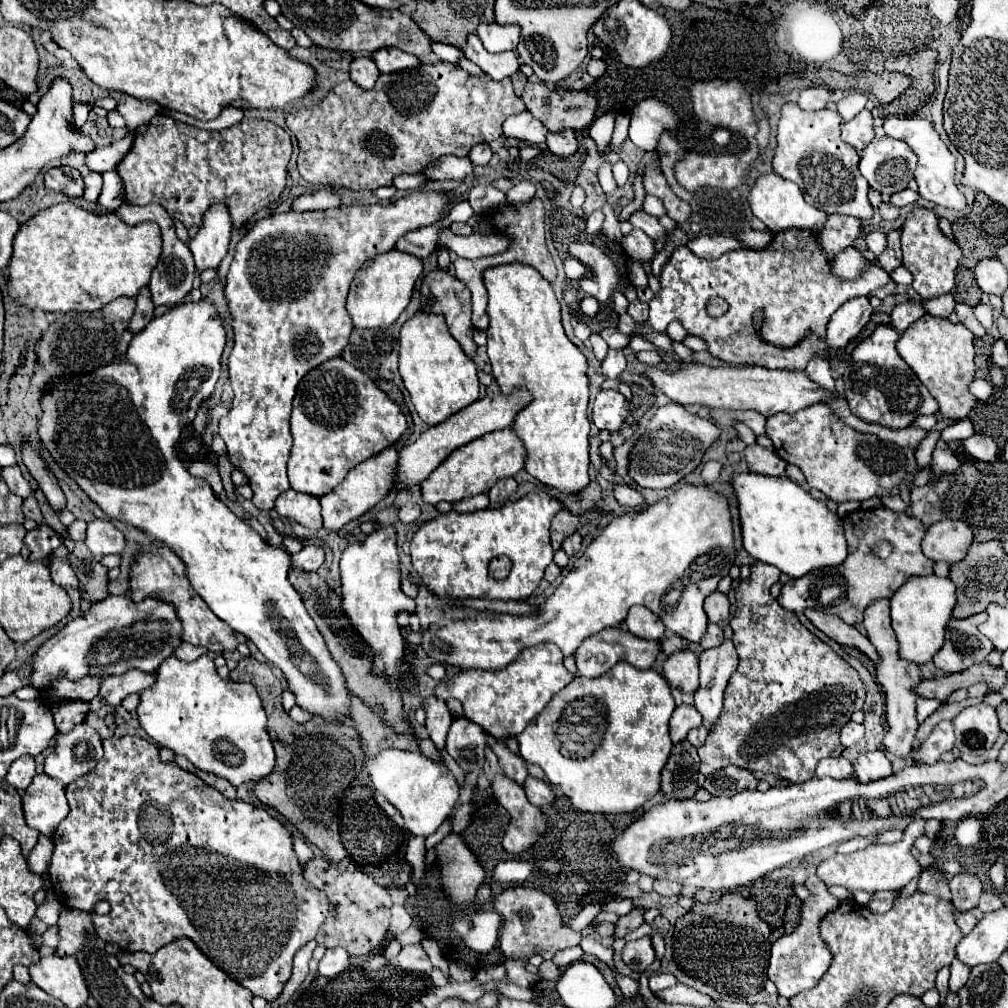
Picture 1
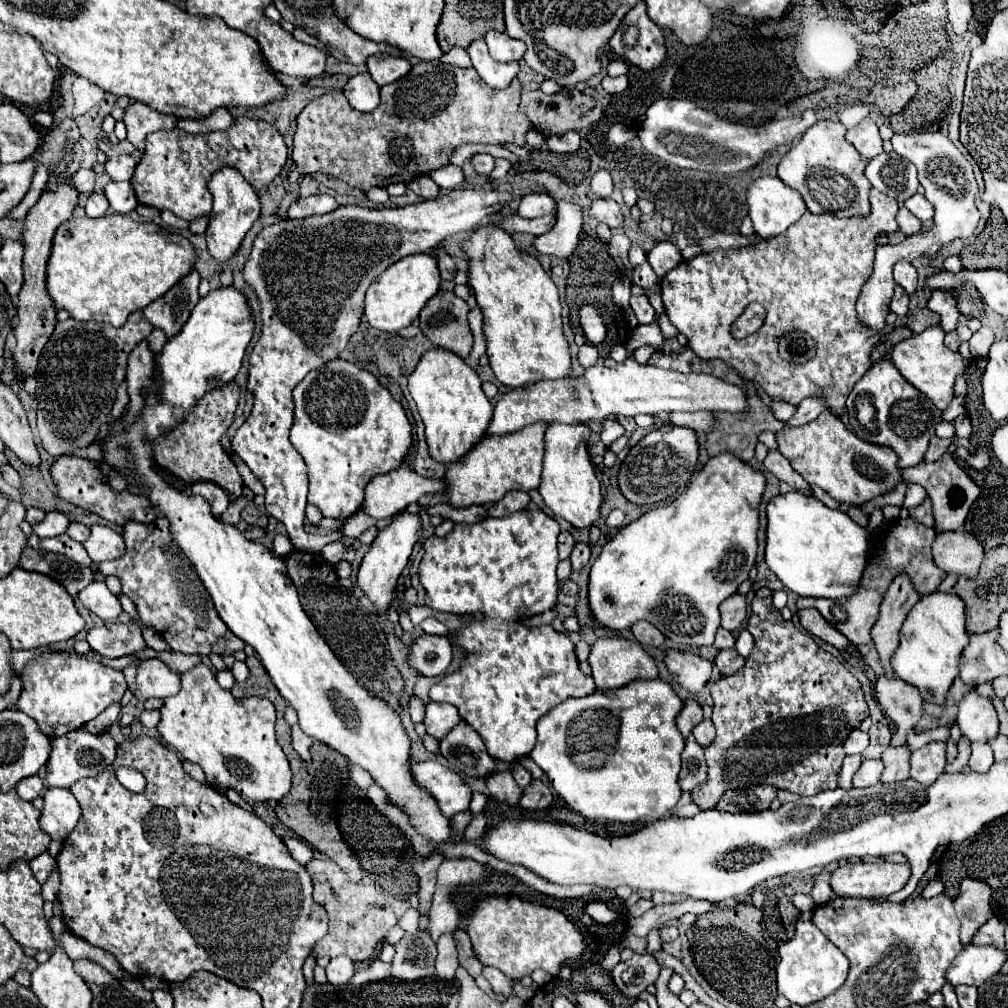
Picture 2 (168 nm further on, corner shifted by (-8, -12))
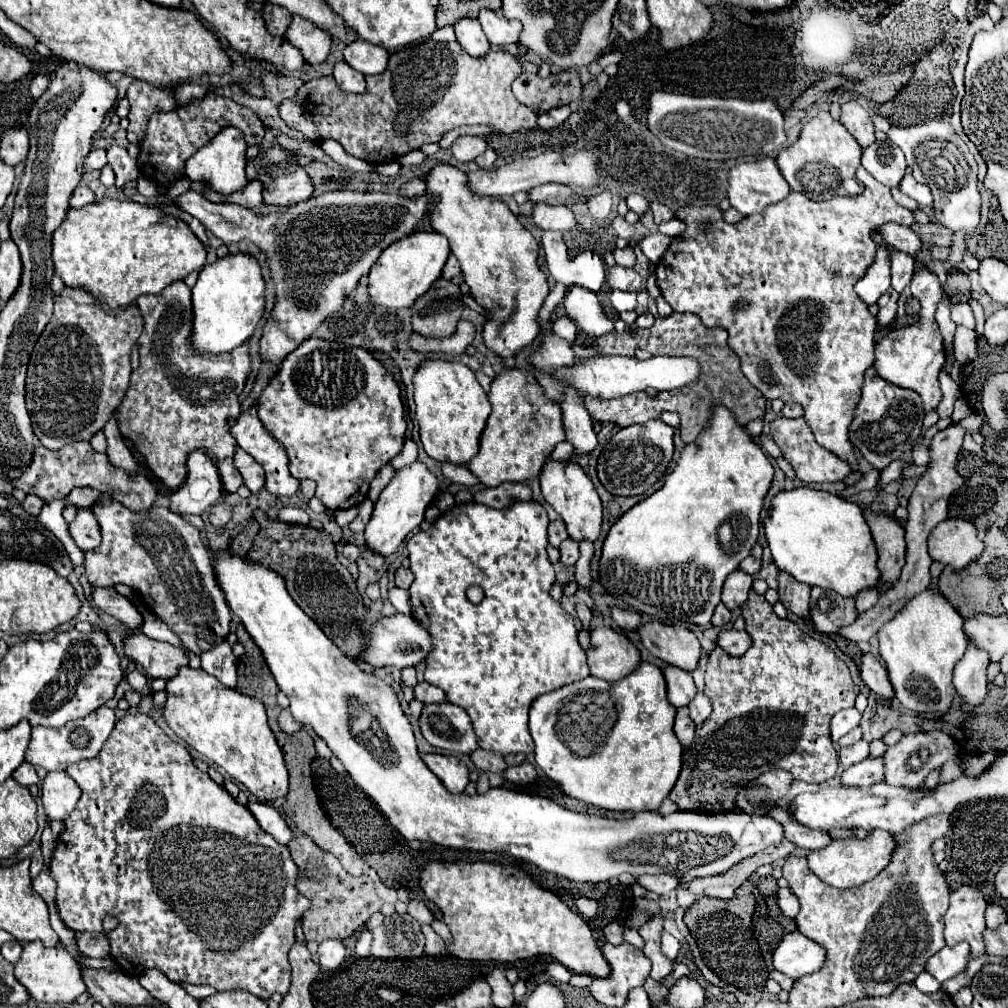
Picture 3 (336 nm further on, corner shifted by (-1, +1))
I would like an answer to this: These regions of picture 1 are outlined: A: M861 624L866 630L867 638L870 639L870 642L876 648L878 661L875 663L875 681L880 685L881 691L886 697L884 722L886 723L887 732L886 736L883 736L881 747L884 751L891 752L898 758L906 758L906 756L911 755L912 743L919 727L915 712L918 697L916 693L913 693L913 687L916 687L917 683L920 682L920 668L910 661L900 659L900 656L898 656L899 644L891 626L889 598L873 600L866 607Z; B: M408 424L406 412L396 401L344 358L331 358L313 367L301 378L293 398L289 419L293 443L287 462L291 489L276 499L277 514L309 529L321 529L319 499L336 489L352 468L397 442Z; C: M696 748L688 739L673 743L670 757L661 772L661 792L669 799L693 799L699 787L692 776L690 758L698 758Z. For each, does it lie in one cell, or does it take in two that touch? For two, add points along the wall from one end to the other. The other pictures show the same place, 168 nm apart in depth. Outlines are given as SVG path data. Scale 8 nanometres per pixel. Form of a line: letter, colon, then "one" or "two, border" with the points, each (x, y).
A: one
B: two, border (291, 489), (310, 493), (318, 499)
C: one

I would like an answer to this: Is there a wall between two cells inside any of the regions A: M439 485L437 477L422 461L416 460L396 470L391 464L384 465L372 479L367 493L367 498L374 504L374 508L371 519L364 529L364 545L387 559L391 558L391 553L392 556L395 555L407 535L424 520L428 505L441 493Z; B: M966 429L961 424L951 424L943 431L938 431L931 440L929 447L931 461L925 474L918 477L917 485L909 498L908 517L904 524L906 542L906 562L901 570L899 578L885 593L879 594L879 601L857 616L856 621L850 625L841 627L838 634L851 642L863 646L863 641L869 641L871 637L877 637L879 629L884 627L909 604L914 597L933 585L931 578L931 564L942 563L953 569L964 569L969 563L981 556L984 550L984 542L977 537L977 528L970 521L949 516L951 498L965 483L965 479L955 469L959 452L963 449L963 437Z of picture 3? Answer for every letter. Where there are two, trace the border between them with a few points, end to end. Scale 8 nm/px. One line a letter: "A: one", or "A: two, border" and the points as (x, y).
A: two, border (395, 470), (388, 483), (378, 494), (374, 504)
B: two, border (949, 517), (941, 520), (926, 538), (928, 555), (933, 562)

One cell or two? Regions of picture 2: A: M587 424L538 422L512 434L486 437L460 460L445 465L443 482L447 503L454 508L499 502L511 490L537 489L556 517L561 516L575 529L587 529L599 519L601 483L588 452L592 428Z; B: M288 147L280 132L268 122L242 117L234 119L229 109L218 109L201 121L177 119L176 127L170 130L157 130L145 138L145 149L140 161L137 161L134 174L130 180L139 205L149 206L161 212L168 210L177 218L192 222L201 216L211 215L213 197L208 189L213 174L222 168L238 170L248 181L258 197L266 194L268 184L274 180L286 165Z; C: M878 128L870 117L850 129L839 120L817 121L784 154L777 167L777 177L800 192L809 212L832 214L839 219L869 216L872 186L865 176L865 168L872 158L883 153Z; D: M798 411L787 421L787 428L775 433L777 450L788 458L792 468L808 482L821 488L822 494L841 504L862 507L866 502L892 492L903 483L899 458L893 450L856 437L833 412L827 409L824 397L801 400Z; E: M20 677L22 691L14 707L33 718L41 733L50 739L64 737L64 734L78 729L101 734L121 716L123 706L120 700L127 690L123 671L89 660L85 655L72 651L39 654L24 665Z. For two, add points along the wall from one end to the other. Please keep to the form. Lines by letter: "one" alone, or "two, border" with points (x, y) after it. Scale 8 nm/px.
A: two, border (547, 423), (542, 438), (542, 468), (537, 488)
B: two, border (235, 119), (227, 129), (209, 131), (202, 134), (194, 134), (179, 127), (174, 127)
C: two, border (847, 129), (844, 134), (845, 139), (867, 162)
D: two, border (828, 410), (823, 411), (806, 423), (788, 426)
E: two, border (119, 701), (114, 701), (108, 705), (84, 723), (81, 728)

